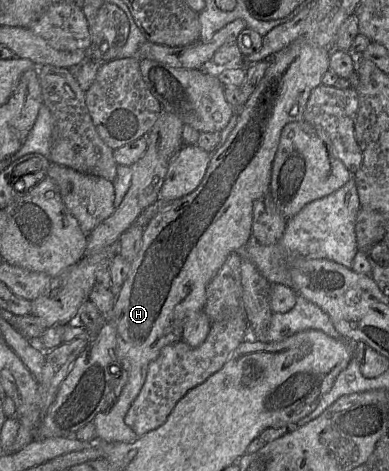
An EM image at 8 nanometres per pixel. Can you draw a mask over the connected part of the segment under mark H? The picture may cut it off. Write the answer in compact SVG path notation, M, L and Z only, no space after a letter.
M297 39L285 48L283 48L282 50L280 50L277 54L269 58L269 67L261 82L259 83L255 91L252 93L252 95L240 111L236 127L231 132L225 143L221 147L217 147L213 152L210 153L210 162L199 186L193 192L182 198L174 200L171 203L163 203L163 205L161 206L161 210L146 224L143 232L141 248L136 258L131 262L131 269L127 279L124 281L124 283L122 284L121 288L115 296L115 303L112 312L110 315L104 315L104 317L110 318L116 327L116 356L118 360L122 363L124 369L127 370L128 379L120 395L114 401L112 406L107 411L99 412L94 417L92 422L94 423L96 429L96 441L131 443L138 438L136 433L125 423L124 419L126 413L128 412L133 401L138 396L146 380L148 367L150 363L159 356L160 351L163 347L180 341L182 339L182 327L184 319L189 314L193 314L195 312L204 310L204 306L206 303L206 288L209 282L223 266L229 254L232 252L243 252L243 249L249 242L252 235L254 203L259 198L269 193L272 175L272 164L279 146L282 130L289 123L304 120L304 111L312 91L317 86L322 84L323 75L328 70L330 70L329 57L331 51L332 49L330 48L314 46L304 40Z

